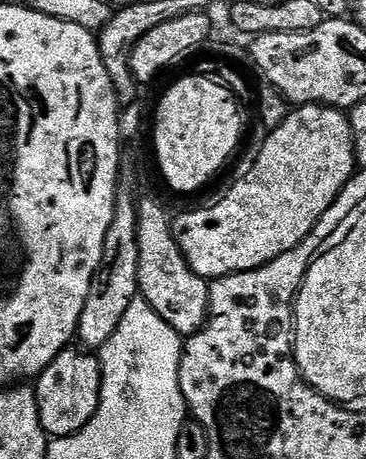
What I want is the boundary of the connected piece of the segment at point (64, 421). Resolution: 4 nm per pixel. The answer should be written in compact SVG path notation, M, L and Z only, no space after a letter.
M85 349L73 350L60 351L55 361L44 367L35 379L39 421L45 434L50 437L73 435L79 429L83 429L83 425L87 425L97 412L101 400L100 358Z

